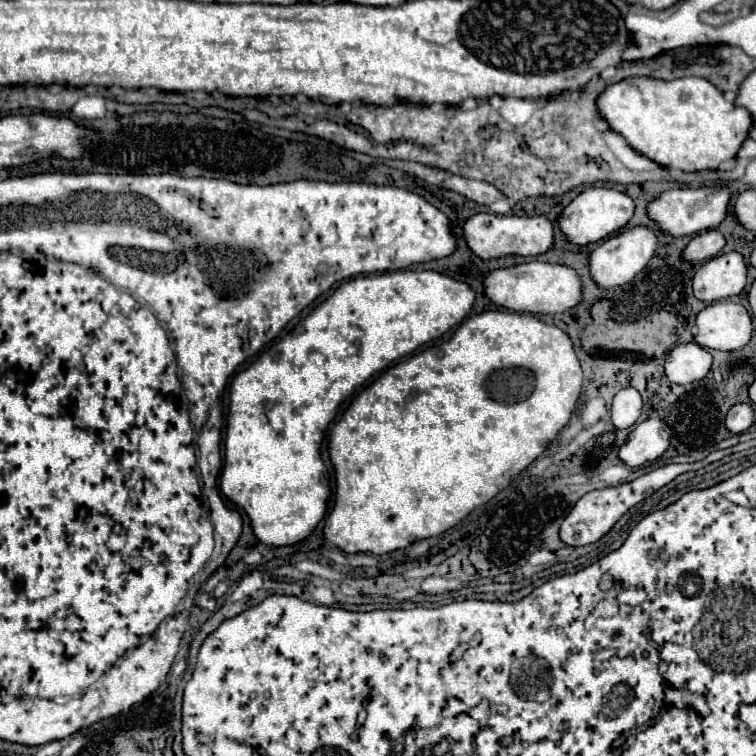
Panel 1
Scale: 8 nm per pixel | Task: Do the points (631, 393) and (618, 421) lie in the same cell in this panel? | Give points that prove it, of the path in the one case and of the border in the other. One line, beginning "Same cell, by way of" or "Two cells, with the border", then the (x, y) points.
Same cell, by way of (620, 406)

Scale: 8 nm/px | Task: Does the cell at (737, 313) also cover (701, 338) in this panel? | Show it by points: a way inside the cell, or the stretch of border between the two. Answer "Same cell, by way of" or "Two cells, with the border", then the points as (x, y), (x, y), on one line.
Same cell, by way of (711, 337)

